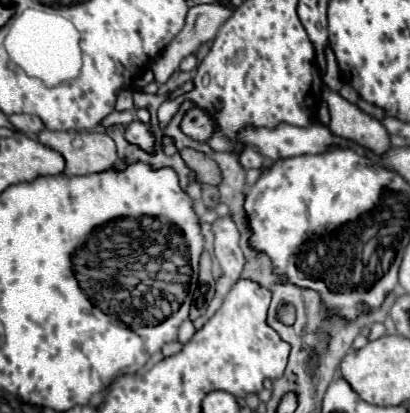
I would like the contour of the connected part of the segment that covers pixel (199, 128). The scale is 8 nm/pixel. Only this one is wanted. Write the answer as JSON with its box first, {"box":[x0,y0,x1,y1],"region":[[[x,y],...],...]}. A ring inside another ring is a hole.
{"box":[181,106,215,142],"region":[[[197,106],[185,114],[181,126],[187,136],[201,140],[201,142],[207,142],[211,134],[215,132],[215,122],[211,122],[211,116],[205,110],[199,110]]]}

